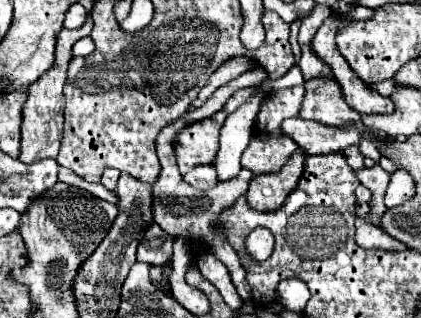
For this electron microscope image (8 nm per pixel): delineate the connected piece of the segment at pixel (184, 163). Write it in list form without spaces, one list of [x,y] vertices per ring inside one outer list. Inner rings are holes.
[[[252,87],[236,91],[218,113],[182,129],[182,133],[174,141],[180,171],[184,169],[184,173],[188,173],[196,165],[210,163],[210,157],[218,153],[220,127],[224,125],[226,115],[234,113],[234,109],[238,109],[244,101],[248,101],[254,91],[256,89]]]

